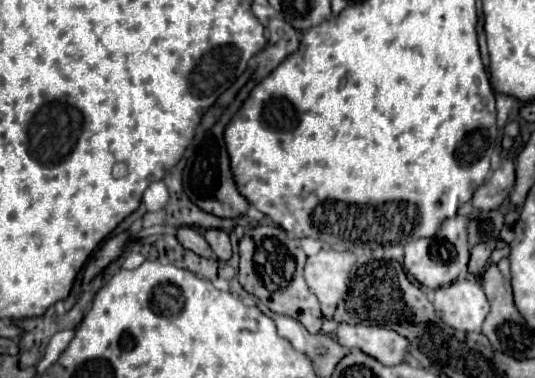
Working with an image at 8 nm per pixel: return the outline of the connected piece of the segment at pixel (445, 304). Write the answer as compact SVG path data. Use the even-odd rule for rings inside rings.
M464 279L434 291L434 307L438 317L458 329L478 333L488 315L488 299L480 283Z

